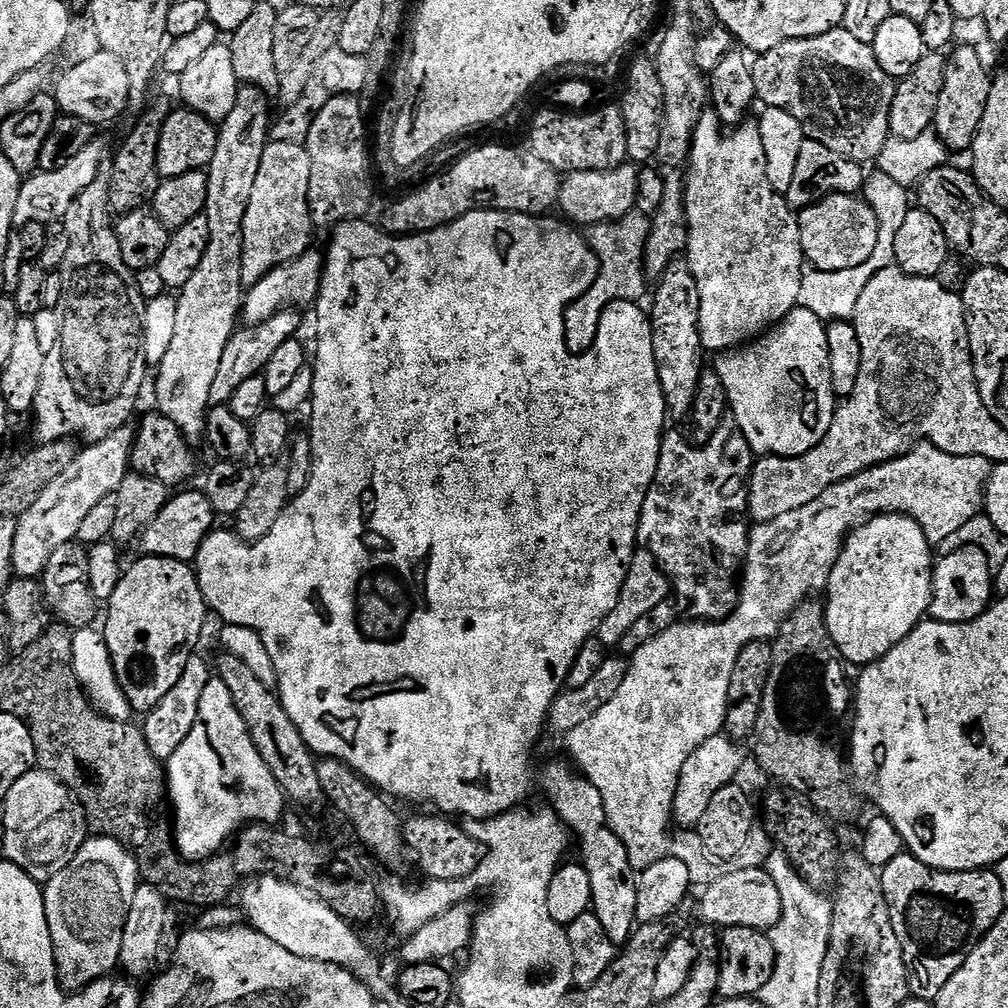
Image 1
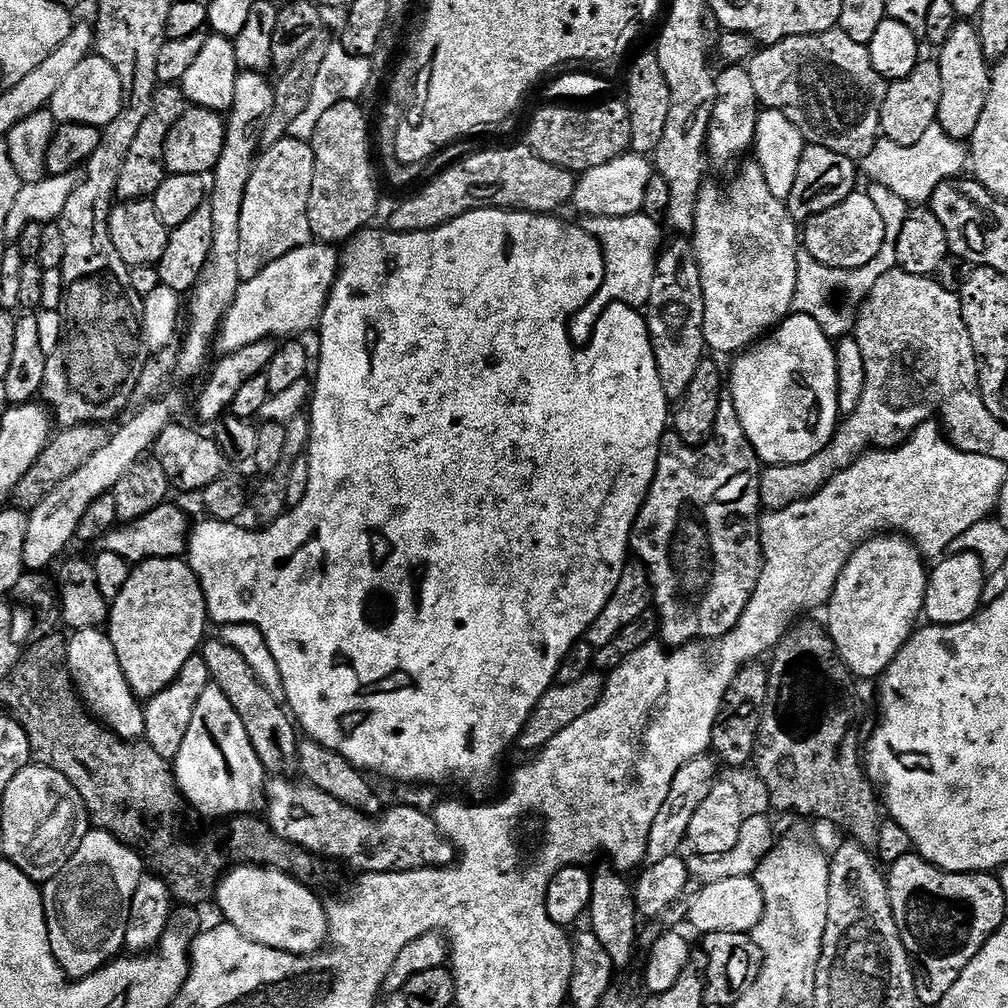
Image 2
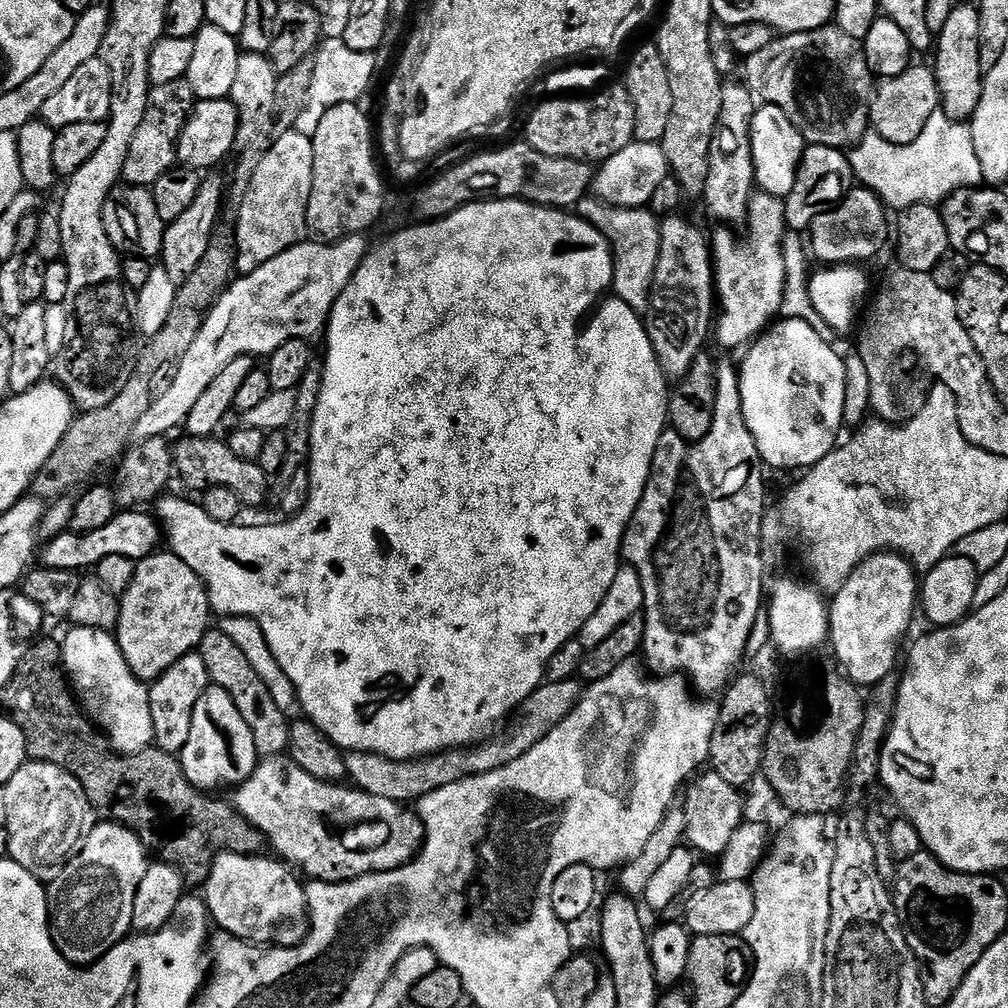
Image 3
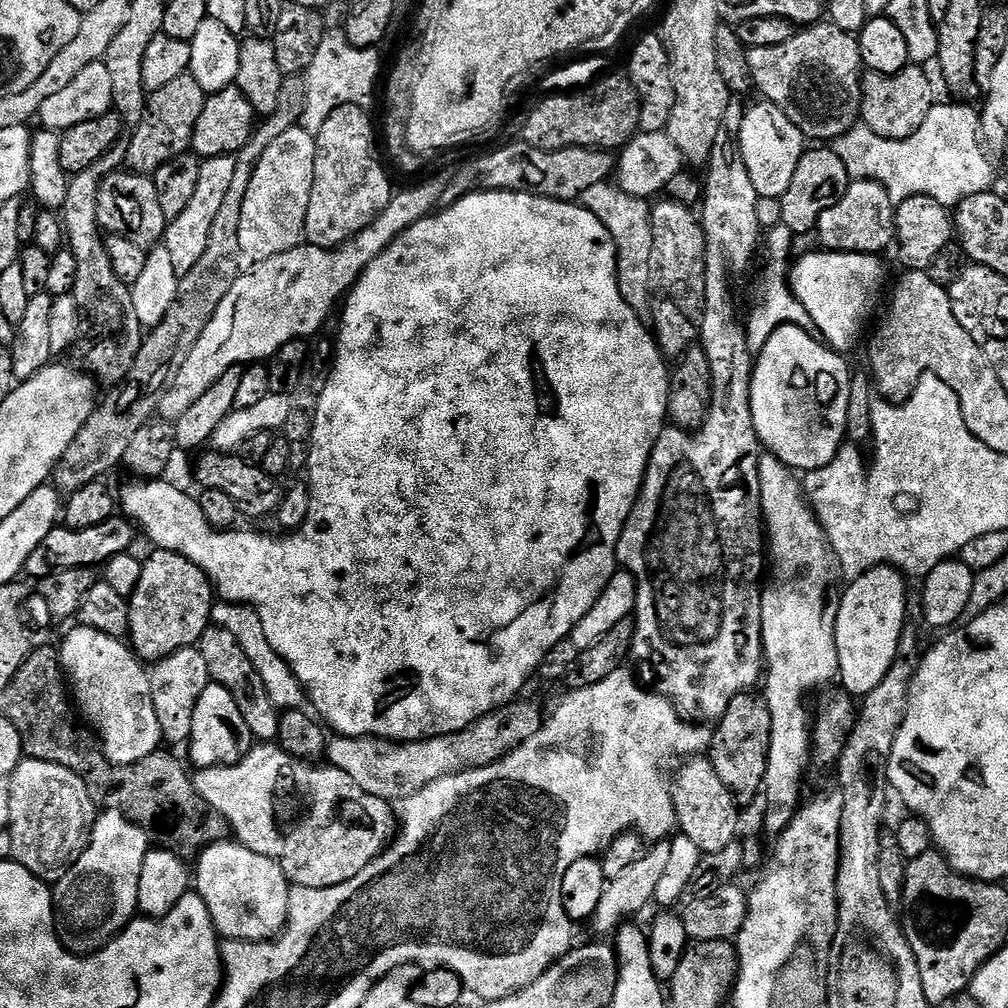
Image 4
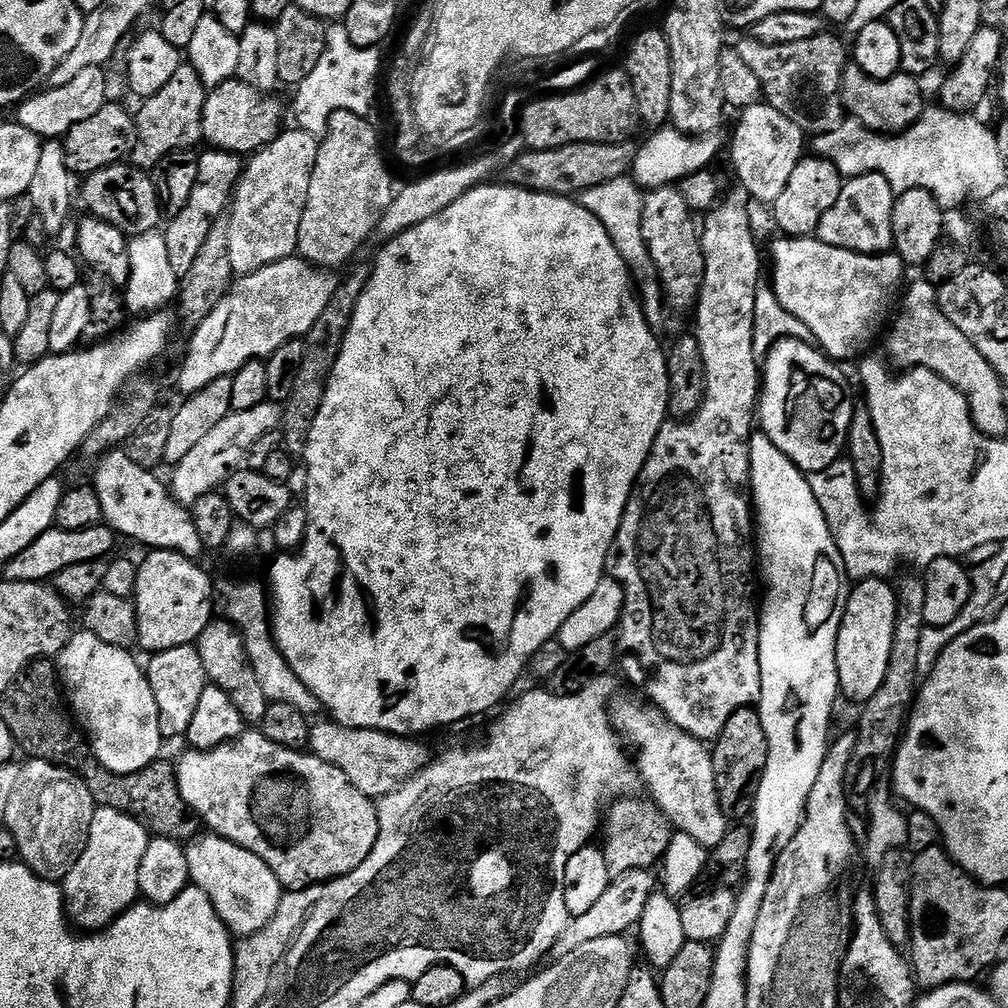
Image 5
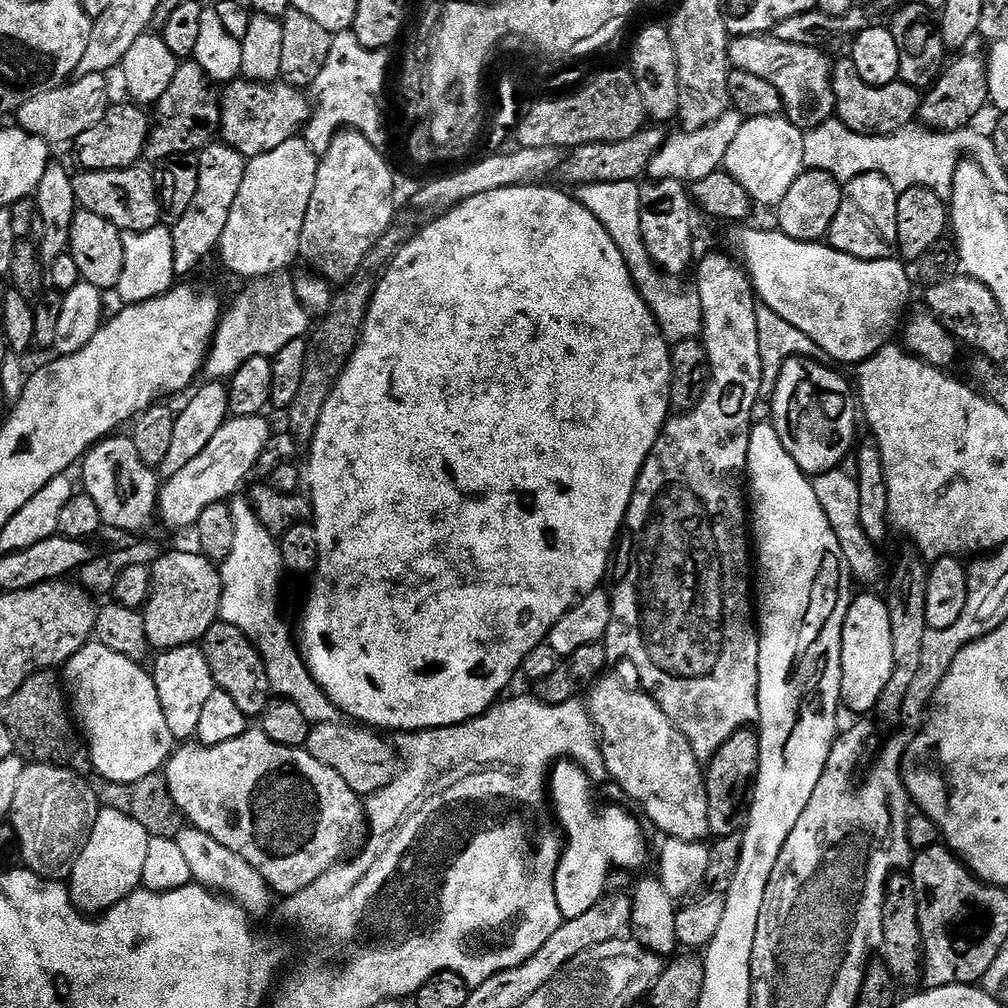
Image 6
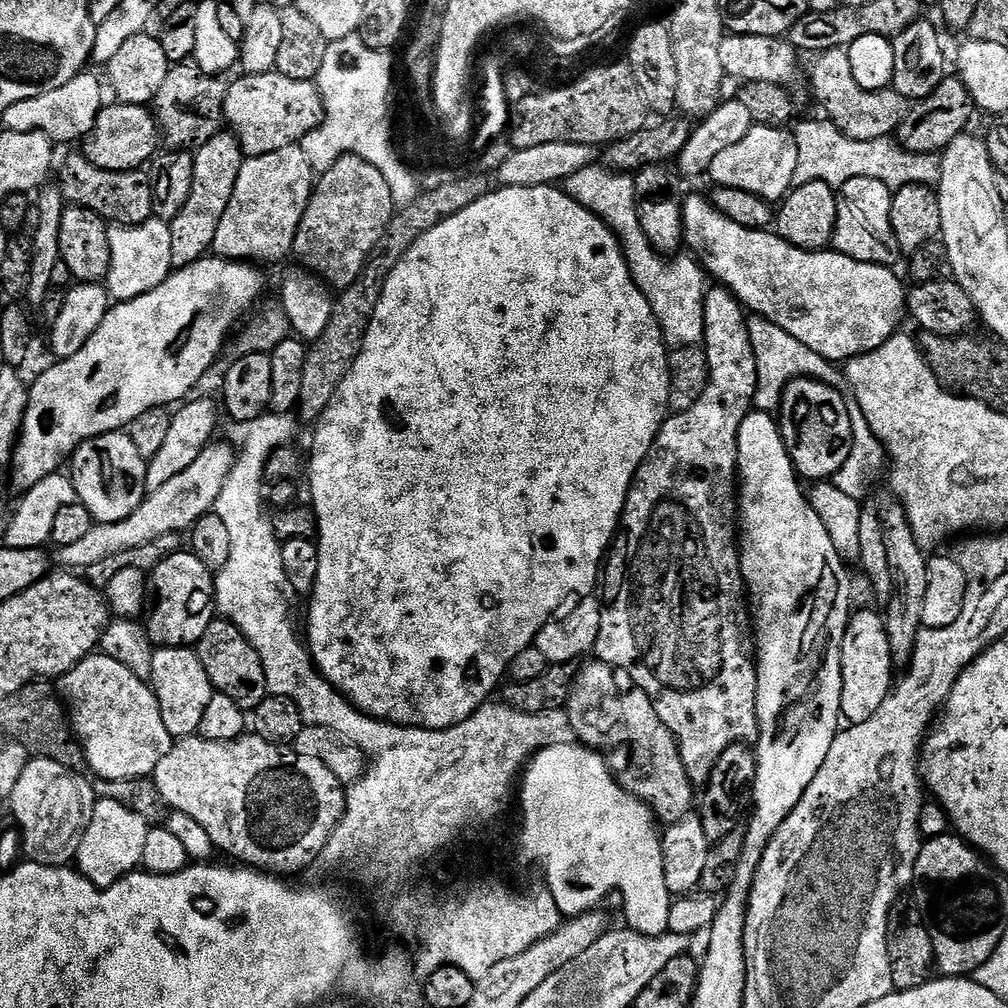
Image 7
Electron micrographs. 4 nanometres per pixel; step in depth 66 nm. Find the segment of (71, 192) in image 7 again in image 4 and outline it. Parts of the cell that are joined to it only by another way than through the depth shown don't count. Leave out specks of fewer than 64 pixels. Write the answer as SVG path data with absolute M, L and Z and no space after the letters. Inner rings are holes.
M117 170L105 176L98 190L98 218L101 229L108 236L121 236L145 250L164 239L166 221L158 202L155 179L148 174Z

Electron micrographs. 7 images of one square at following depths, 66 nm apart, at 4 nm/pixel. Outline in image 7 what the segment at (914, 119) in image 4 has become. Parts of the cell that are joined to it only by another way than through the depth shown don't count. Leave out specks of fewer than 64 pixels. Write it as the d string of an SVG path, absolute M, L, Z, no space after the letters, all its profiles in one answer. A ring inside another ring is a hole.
M826 48L817 56L820 57L817 58L816 65L812 68L812 88L816 91L817 102L824 107L823 115L841 132L855 140L883 140L891 137L899 129L910 107L909 101L905 100L902 94L898 94L891 86L877 92L862 90L862 86L854 82L854 70L850 70L850 54L847 48Z

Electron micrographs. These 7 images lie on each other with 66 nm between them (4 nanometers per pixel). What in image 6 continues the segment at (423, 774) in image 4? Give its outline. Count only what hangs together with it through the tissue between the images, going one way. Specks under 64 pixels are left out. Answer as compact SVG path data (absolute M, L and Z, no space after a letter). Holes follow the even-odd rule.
M336 720L316 722L308 729L308 753L318 762L330 766L330 770L338 770L346 781L346 786L354 790L356 795L367 798L374 792L391 784L398 772L398 752L383 740L379 731L367 726L357 726L352 722L340 724Z

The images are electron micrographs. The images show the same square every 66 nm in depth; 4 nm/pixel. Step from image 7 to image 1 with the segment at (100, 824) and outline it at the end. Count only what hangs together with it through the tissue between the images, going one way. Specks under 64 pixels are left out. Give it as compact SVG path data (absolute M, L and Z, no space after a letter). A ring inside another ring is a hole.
M93 835L85 840L78 854L52 880L43 885L46 922L50 926L50 938L56 959L56 977L65 993L80 992L96 980L105 979L117 971L122 948L122 930L126 930L126 914L130 914L130 902L140 889L142 873L136 860L118 842L105 836Z

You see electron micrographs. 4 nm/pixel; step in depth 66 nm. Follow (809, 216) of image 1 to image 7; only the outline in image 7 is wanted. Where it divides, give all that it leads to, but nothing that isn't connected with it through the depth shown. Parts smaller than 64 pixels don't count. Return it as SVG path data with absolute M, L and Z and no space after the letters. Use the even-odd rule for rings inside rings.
M850 178L850 182L839 185L838 214L836 215L836 232L832 236L831 247L844 256L854 258L867 264L895 265L895 260L902 256L898 246L898 238L894 238L894 226L890 222L890 206L892 205L893 189L878 178Z

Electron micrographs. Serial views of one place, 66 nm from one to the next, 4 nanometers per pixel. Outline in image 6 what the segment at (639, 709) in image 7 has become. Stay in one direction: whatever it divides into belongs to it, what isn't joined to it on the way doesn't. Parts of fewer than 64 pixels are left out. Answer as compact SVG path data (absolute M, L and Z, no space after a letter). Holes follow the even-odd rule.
M605 675L591 685L587 693L586 707L589 717L598 733L604 754L604 766L609 777L616 779L616 784L632 800L640 804L652 803L652 820L668 832L669 837L677 836L683 840L709 839L712 827L710 826L710 810L708 809L708 795L704 778L705 769L702 761L697 758L692 749L691 742L678 730L678 726L654 702L654 698L643 690L631 692L626 685L614 677Z

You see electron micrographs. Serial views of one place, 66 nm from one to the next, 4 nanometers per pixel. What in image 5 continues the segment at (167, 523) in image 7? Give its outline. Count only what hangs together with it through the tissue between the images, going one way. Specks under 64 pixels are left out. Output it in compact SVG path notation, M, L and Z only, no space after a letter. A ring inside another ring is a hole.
M265 402L254 406L254 410L242 410L241 412L229 412L186 458L182 458L175 465L176 472L170 479L170 491L181 504L190 506L202 498L202 494L210 494L217 491L224 481L232 475L233 471L241 467L240 464L248 456L248 451L259 442L263 436L268 436L272 431L279 429L284 422L284 410L279 403Z

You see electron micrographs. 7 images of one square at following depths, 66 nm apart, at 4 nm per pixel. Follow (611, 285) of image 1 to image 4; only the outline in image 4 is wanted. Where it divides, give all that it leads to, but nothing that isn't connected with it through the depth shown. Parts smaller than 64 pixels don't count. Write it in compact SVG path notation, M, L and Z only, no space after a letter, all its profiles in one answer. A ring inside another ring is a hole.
M605 182L598 186L590 186L586 194L579 198L580 205L606 230L610 230L610 238L616 247L616 271L620 278L622 298L638 314L644 314L650 308L650 293L648 290L648 255L652 249L652 209L648 200L626 194L612 182Z

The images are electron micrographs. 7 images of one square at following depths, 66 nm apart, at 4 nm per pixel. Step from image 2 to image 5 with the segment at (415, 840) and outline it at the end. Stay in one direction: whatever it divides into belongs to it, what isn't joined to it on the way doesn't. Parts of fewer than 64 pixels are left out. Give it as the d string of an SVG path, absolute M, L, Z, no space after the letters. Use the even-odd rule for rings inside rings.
M256 730L256 732L245 731L240 739L232 741L231 744L220 744L217 748L211 750L188 750L188 753L181 758L180 764L175 765L175 769L180 793L189 809L195 815L197 812L212 827L209 829L215 835L222 836L225 840L234 842L238 846L258 854L274 870L274 874L280 879L281 885L288 890L310 888L313 884L335 880L344 876L347 872L354 871L368 857L380 833L380 814L373 797L362 794L362 790L358 790L358 786L354 786L354 782L350 782L350 778L346 778L346 774L342 774L342 770L338 770L338 766L330 766L330 762L312 755L311 751L284 748L281 744L276 744L270 738L266 738L263 731L260 730Z

